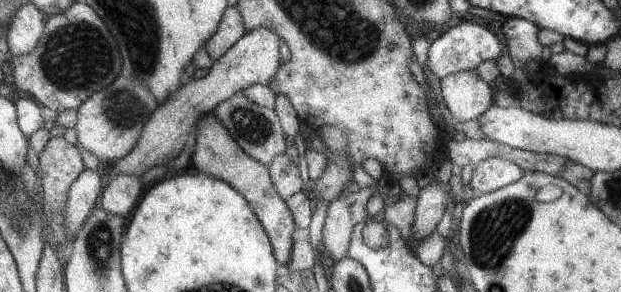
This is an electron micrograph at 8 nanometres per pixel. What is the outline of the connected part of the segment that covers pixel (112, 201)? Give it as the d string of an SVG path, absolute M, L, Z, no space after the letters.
M116 175L102 188L98 205L110 215L120 215L126 219L133 207L136 207L136 199L140 197L140 187L142 187L140 177Z

